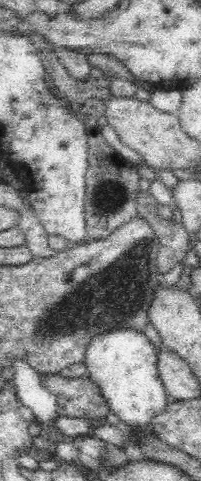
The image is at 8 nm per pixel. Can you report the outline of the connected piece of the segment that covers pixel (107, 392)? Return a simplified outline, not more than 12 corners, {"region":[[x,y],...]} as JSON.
{"region":[[109,330],[85,350],[86,377],[121,425],[148,430],[170,401],[157,348]]}

